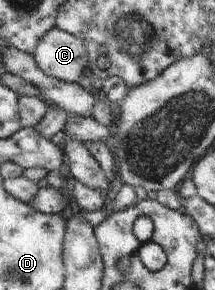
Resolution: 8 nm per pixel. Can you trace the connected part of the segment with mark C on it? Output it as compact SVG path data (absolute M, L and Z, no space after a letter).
M58 27L43 35L43 39L40 40L36 53L33 56L38 67L44 73L71 84L80 83L82 76L89 73L89 49L85 41Z

